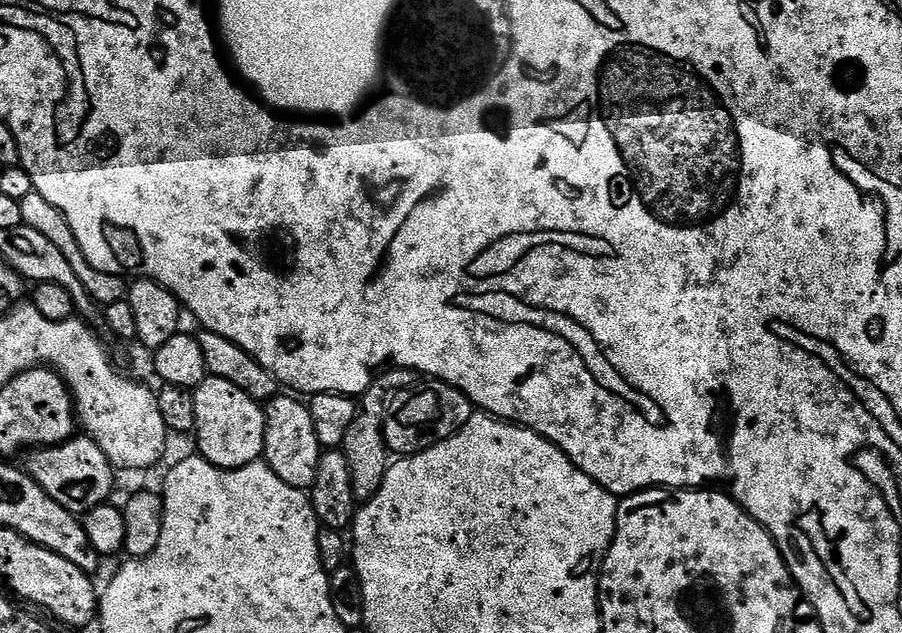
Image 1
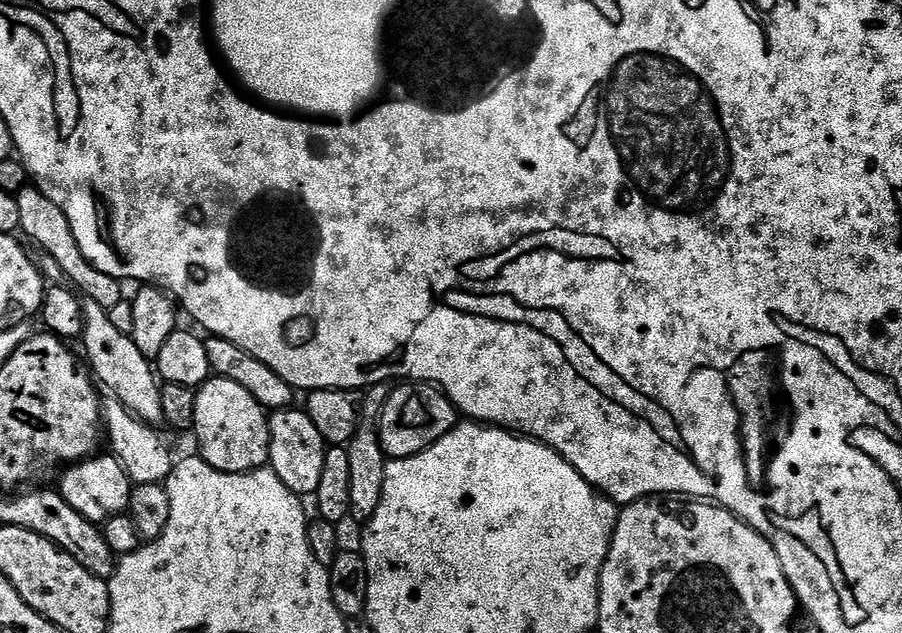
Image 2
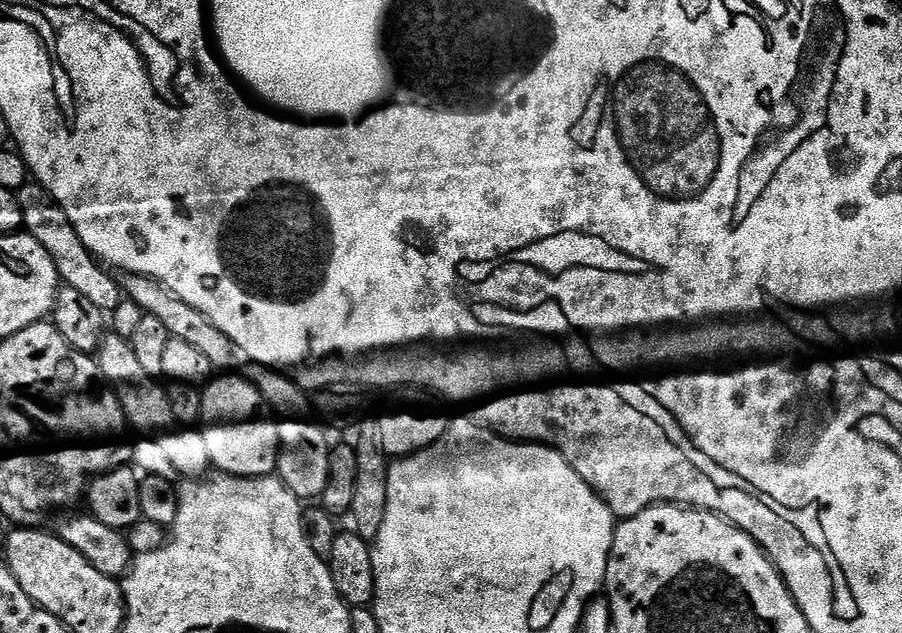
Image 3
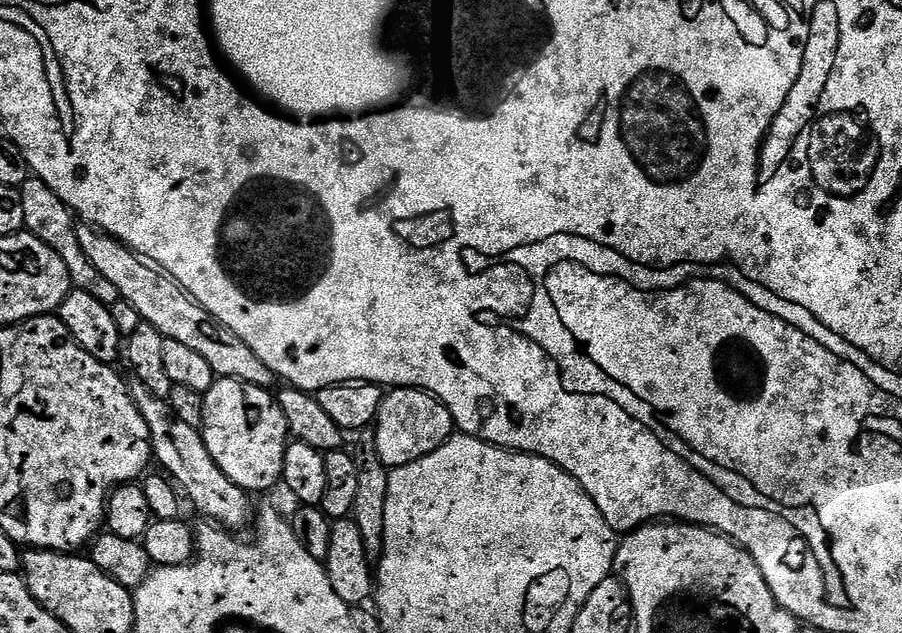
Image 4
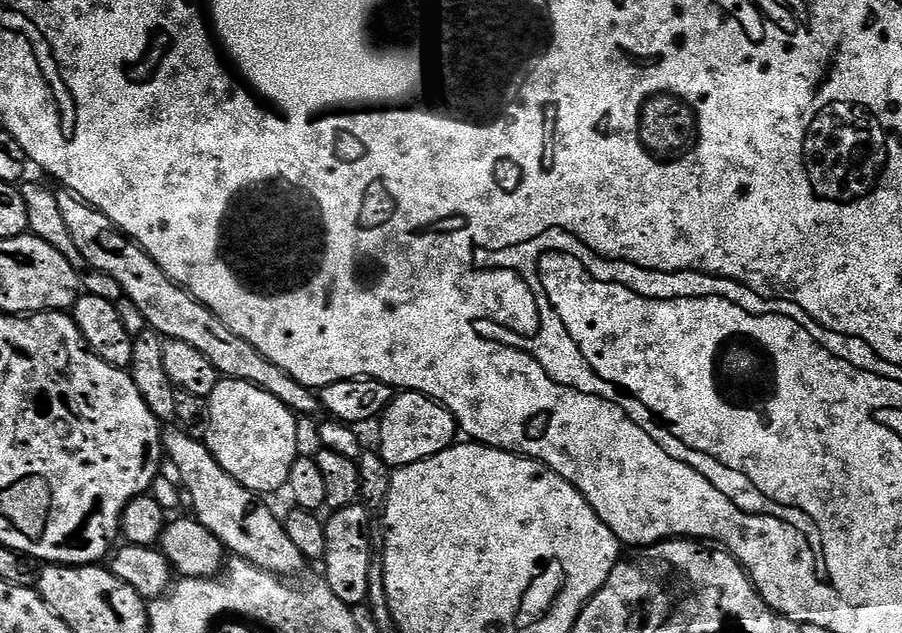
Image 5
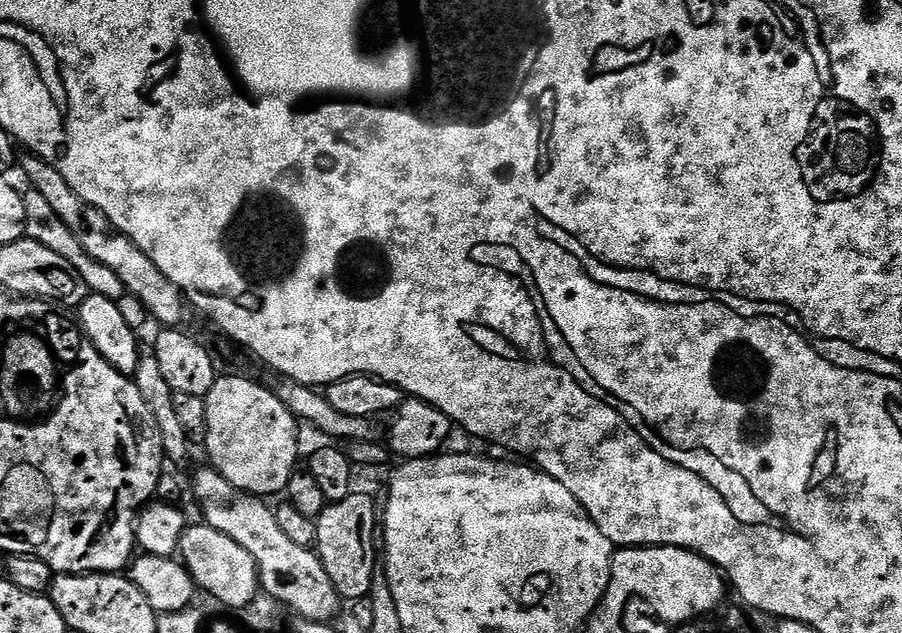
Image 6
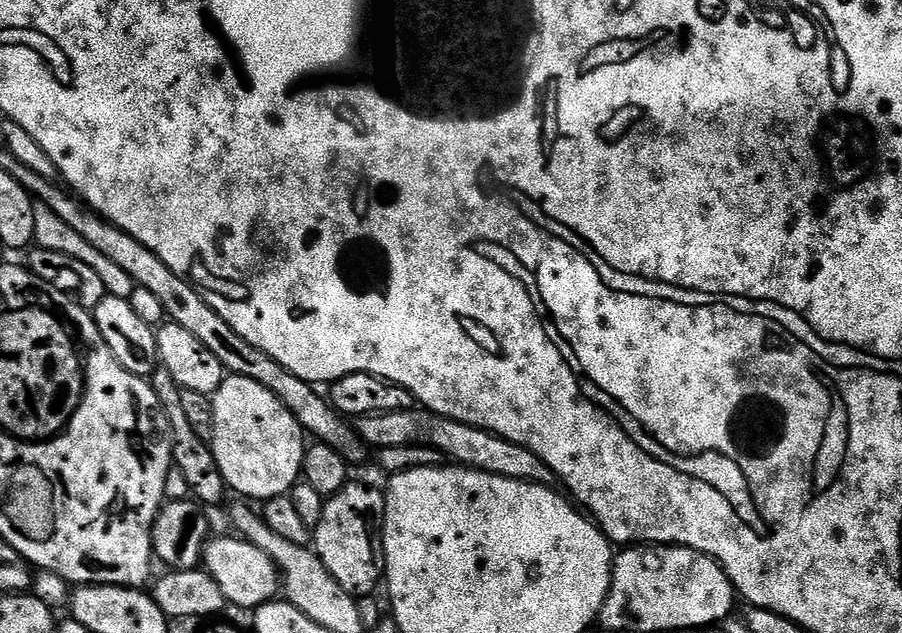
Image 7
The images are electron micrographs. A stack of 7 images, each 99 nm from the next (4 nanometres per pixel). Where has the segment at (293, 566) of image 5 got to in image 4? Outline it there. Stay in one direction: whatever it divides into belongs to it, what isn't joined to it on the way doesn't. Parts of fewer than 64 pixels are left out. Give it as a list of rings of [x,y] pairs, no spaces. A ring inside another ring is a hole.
[[[139,382],[133,383],[130,388],[134,402],[146,418],[146,426],[150,430],[152,439],[152,455],[155,463],[161,464],[163,471],[178,485],[179,491],[185,497],[192,499],[192,504],[209,521],[215,522],[225,530],[240,530],[248,523],[253,523],[254,508],[249,493],[238,487],[233,480],[226,478],[224,471],[214,462],[210,450],[206,450],[201,429],[194,426],[186,426],[182,418],[173,414],[167,400],[160,400],[152,396],[146,386]],[[188,495],[188,496],[187,496]],[[209,516],[209,517],[208,517]]]

